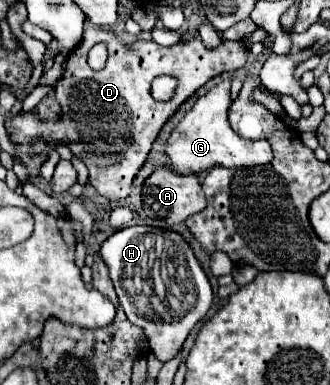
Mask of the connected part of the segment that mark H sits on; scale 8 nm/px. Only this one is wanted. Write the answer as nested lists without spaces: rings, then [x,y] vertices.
[[[132,225],[108,237],[102,243],[100,257],[110,267],[110,277],[128,321],[144,329],[150,351],[162,363],[172,359],[194,325],[208,313],[214,297],[212,285],[188,241],[170,229]]]

